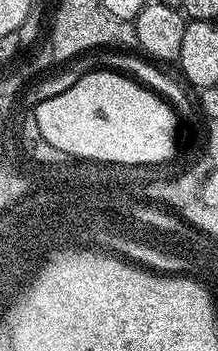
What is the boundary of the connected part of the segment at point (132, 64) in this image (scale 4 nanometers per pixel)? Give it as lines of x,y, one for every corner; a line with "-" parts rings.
92,50
73,57
72,60
65,64
48,70
45,74
32,80
26,86
23,93
24,100
37,104
43,99
49,98
51,95
59,95
62,94
63,91
67,91
67,89
73,87
83,75
102,69
122,72
126,75
133,76
140,84
152,90
157,96
164,97
180,118
185,119
185,117
191,116
193,109
195,113
194,100
192,103
188,93
183,89
184,84
176,76
174,76
175,78
171,77
167,72
161,70
164,68
161,68
158,64
138,54
120,50

